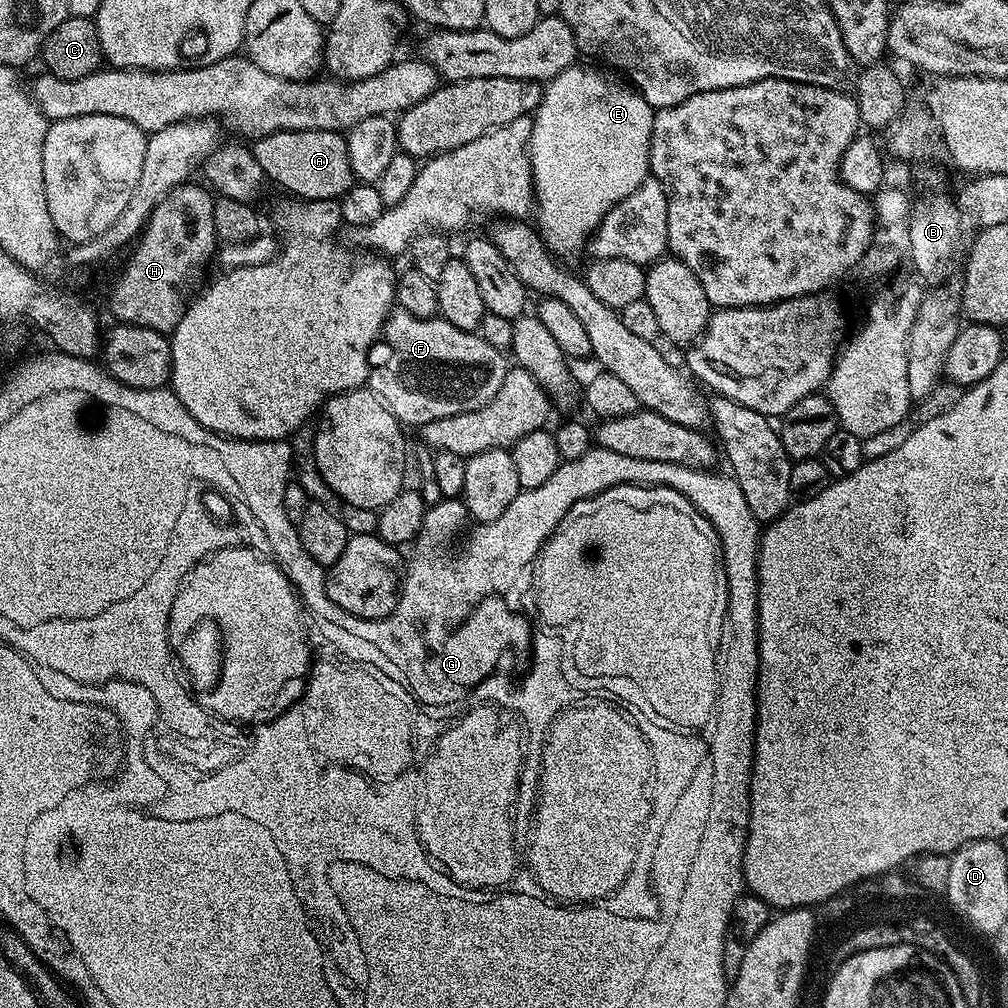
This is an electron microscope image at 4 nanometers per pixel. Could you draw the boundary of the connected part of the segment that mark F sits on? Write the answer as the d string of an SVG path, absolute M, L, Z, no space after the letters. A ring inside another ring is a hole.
M393 311L384 323L382 340L388 343L388 353L377 368L376 365L369 367L366 387L404 426L423 426L438 418L450 418L454 414L466 414L470 410L478 410L478 406L486 406L486 402L498 394L498 386L502 386L510 367L509 357L494 350L494 346L476 332L458 330L458 326L450 326L450 322L439 318L423 320L414 314Z

